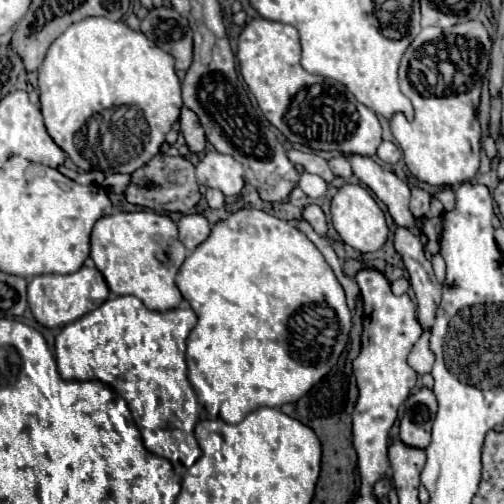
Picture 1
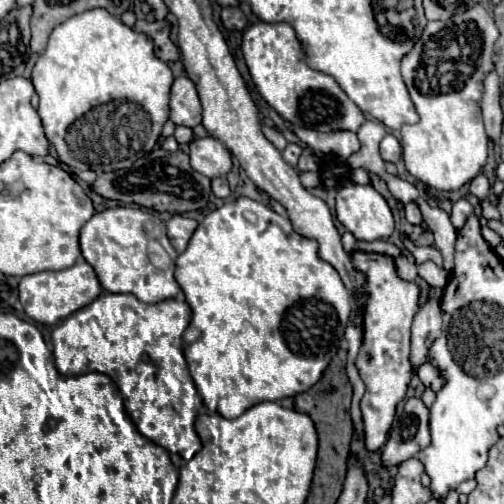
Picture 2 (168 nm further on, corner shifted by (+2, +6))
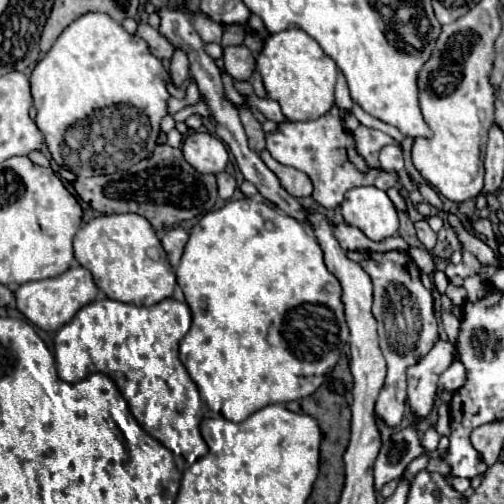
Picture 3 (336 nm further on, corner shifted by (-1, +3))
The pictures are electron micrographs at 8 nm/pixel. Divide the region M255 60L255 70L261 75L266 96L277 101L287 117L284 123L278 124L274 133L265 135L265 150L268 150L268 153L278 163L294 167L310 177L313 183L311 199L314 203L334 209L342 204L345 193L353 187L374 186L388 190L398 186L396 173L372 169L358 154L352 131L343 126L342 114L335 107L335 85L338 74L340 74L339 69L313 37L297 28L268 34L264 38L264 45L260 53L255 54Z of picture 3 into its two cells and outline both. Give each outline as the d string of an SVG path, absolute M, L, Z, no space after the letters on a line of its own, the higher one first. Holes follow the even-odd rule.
M302 29L268 34L255 60L255 70L261 75L266 96L279 103L289 122L314 121L335 107L339 69L319 43Z
M337 107L314 121L279 123L274 133L265 135L265 150L275 161L294 167L308 175L313 183L312 201L328 209L342 204L344 195L353 187L374 186L388 190L398 186L398 176L393 172L370 168L356 150L352 131L345 128Z

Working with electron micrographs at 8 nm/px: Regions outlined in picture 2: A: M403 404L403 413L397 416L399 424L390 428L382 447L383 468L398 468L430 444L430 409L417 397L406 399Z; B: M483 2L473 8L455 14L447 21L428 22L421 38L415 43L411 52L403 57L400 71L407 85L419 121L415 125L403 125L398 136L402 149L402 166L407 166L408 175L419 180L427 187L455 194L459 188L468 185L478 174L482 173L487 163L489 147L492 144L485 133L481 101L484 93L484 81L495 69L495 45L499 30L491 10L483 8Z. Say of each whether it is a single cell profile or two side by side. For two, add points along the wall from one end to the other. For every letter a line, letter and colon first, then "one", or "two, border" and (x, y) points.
A: one
B: one

